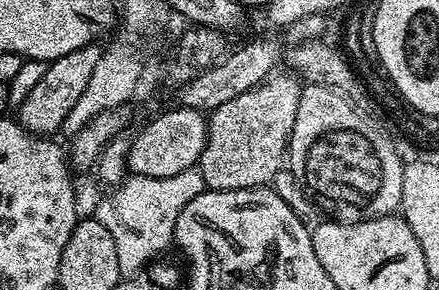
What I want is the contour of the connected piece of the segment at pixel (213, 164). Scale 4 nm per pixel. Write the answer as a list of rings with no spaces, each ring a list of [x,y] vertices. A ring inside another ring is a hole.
[[[274,74],[258,87],[252,87],[247,93],[239,93],[239,97],[208,112],[207,141],[199,164],[208,190],[234,191],[263,187],[272,184],[272,179],[280,173],[281,163],[283,167],[287,159],[289,134],[295,125],[302,89],[302,84],[292,74],[281,74]]]

